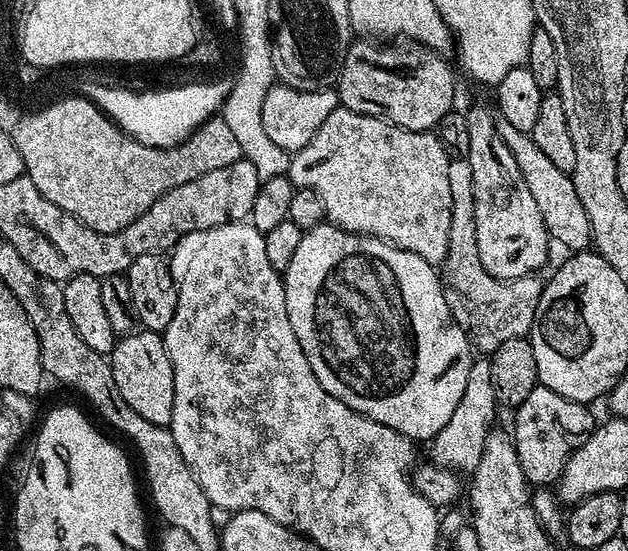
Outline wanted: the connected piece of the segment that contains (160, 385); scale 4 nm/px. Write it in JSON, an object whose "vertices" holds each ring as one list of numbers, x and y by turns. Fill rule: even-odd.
{"vertices":[[143,328,133,329,113,345,110,355,114,384,122,392,122,400,150,420,150,424,171,427,174,412,174,368,164,347,164,339,157,331]]}

